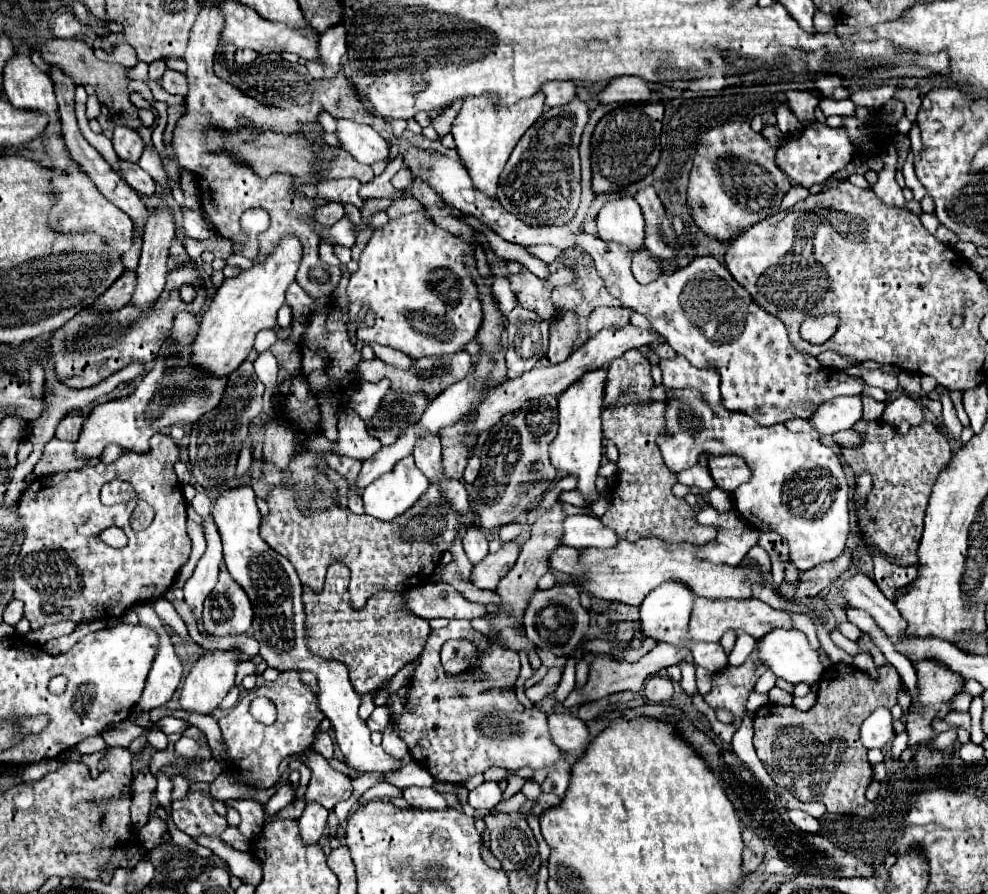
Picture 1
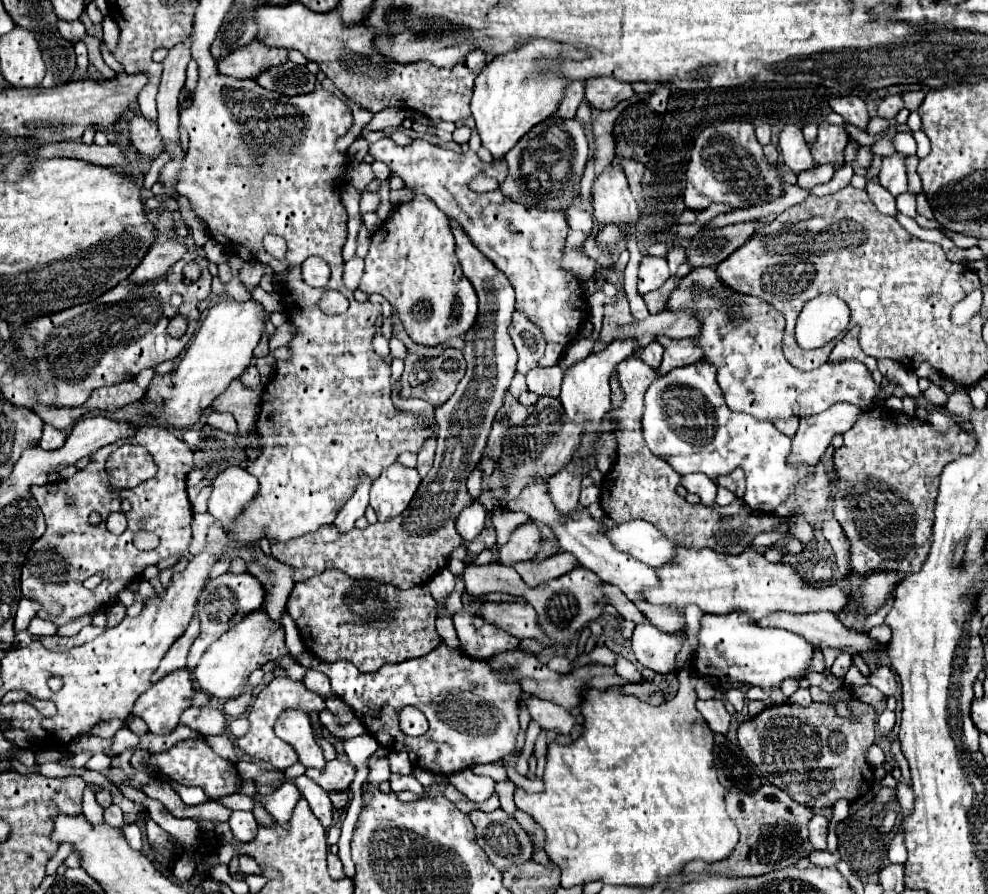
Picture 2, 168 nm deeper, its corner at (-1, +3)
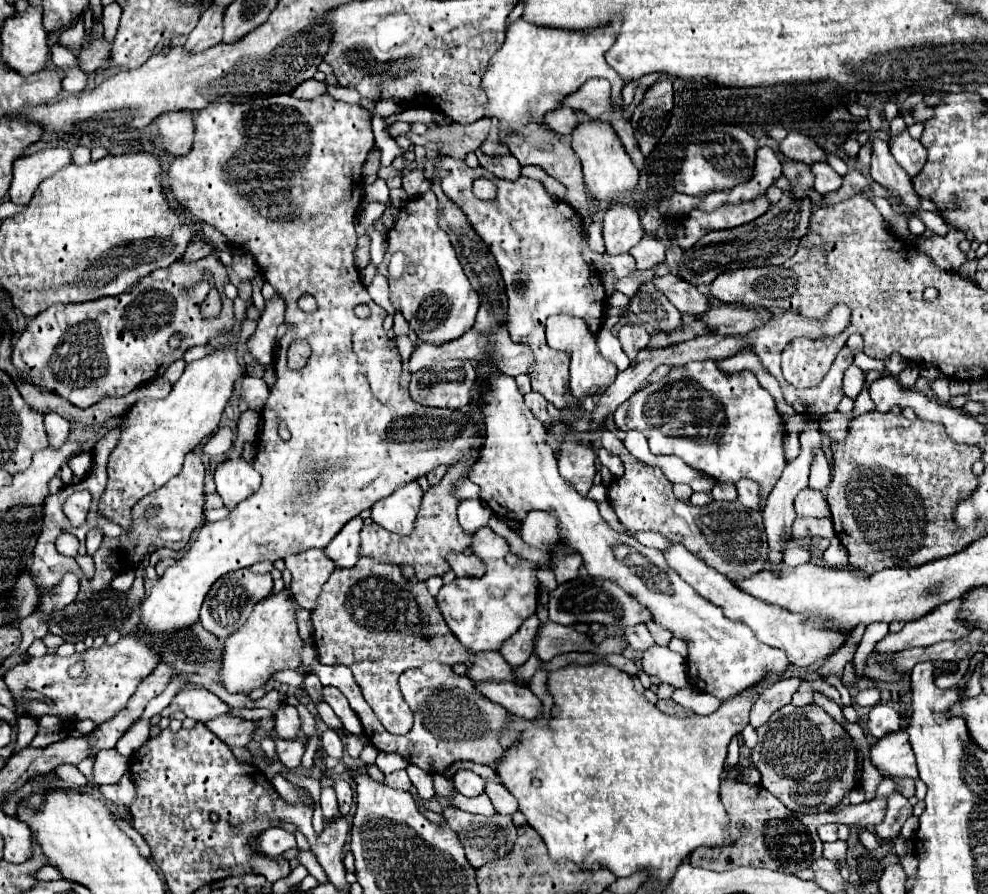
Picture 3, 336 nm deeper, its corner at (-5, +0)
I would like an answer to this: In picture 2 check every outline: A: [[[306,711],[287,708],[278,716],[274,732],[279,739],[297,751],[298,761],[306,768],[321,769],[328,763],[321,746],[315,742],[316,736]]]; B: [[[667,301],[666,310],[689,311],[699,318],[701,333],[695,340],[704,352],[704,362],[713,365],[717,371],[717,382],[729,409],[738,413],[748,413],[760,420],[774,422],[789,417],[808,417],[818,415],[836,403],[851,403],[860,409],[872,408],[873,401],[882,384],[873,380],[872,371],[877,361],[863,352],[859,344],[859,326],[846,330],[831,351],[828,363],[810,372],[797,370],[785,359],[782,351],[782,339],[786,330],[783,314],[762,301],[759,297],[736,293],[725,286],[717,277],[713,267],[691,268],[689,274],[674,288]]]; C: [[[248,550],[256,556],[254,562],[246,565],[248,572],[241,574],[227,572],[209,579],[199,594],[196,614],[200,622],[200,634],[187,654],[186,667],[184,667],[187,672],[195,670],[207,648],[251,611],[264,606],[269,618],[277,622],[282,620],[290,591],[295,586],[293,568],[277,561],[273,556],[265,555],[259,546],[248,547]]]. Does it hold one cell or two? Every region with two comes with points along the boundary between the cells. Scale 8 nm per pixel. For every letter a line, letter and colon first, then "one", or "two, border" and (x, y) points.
A: one
B: two, border (828, 362), (853, 358), (862, 362), (871, 372)
C: two, border (247, 572), (250, 572), (264, 588), (263, 605)

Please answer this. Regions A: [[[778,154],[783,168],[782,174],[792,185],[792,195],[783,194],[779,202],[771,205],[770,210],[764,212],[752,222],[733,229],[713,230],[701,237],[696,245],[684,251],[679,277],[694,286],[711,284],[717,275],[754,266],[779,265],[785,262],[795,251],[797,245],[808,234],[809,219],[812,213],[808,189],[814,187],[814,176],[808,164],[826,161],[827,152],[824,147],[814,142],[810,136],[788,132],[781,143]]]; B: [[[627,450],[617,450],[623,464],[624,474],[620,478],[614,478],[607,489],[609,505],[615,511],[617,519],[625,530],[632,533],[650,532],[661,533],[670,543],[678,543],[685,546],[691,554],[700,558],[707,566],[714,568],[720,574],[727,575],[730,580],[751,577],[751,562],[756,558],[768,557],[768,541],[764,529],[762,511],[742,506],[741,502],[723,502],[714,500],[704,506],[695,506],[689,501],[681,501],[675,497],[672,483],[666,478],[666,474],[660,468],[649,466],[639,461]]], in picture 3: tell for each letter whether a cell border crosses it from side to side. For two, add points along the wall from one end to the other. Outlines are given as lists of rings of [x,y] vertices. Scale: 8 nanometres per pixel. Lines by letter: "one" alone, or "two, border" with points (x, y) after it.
A: two, border (780, 153), (782, 152), (788, 158), (803, 161), (807, 164)
B: one

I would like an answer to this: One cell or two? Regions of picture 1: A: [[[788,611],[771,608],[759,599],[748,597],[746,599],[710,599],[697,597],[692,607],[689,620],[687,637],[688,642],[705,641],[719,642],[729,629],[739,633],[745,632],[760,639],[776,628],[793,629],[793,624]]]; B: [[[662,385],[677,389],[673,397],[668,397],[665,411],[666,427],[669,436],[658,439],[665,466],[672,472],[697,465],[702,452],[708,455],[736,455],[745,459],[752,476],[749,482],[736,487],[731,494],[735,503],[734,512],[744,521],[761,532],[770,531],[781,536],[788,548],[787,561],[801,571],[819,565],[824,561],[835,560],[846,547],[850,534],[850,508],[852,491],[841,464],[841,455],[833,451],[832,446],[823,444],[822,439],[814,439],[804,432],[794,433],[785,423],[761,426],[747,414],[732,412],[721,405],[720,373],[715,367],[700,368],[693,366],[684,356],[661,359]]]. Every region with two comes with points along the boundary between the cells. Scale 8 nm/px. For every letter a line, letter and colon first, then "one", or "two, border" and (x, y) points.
A: one
B: two, border (677, 389), (691, 389), (696, 391), (700, 398), (709, 406), (720, 405)

